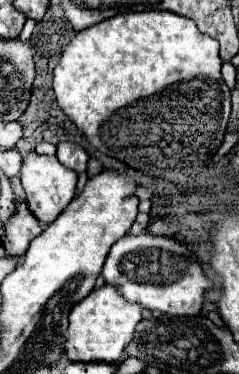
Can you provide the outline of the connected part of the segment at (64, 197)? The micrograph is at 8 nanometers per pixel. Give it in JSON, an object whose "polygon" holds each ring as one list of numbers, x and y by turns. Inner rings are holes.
{"polygon":[[29,150,27,154,23,154,23,166,21,166,21,184,25,190,25,200,29,210,33,212,33,216,43,222,49,224,53,222,65,208,67,204,73,200,75,196,75,184,77,184,77,174,69,168,65,168,55,156,47,156,47,154,35,154,33,150]]}

